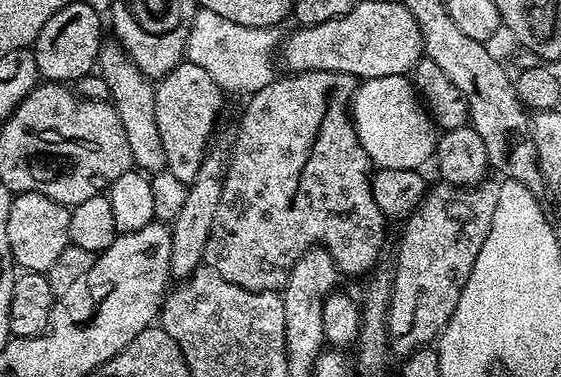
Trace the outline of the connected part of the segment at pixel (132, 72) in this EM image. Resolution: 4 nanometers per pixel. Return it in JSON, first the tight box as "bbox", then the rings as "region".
{"bbox":[96,40,166,172],"region":[[[116,40],[105,41],[101,45],[100,55],[96,64],[98,73],[106,80],[106,84],[110,84],[110,92],[112,93],[110,101],[122,120],[122,128],[126,128],[126,141],[130,143],[130,156],[133,163],[144,172],[163,170],[166,164],[166,151],[162,148],[162,139],[158,137],[158,120],[154,120],[154,96],[156,95],[156,88],[153,79],[146,77],[136,67],[127,51]]]}

